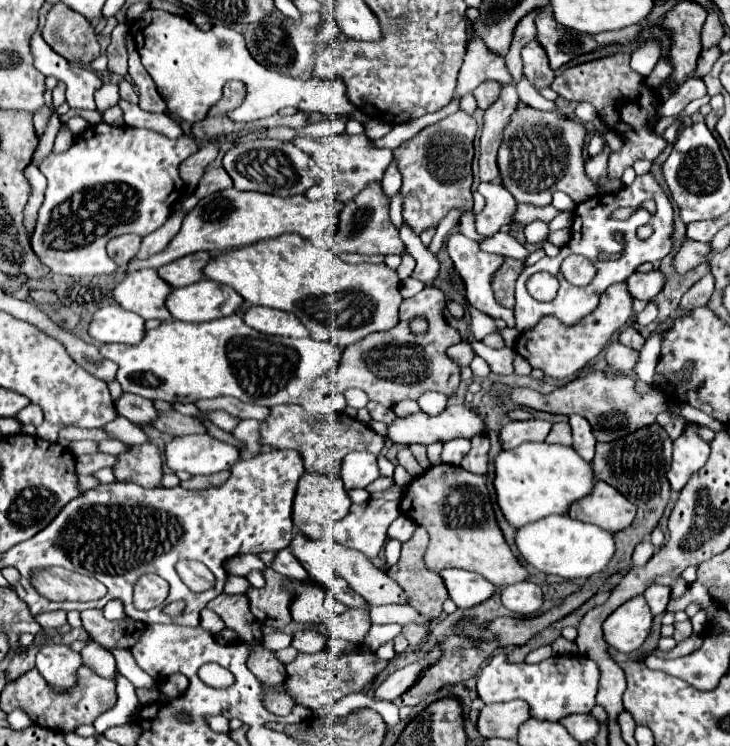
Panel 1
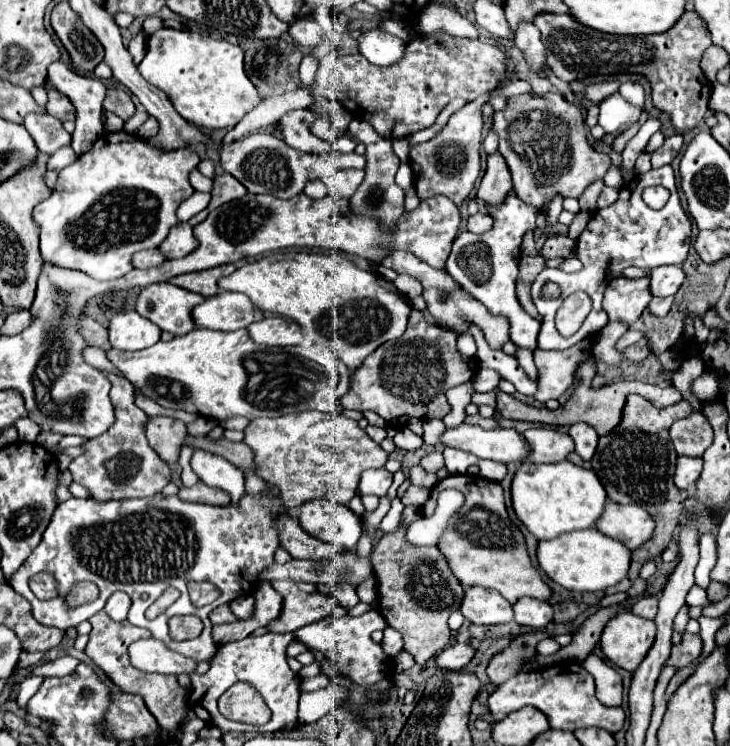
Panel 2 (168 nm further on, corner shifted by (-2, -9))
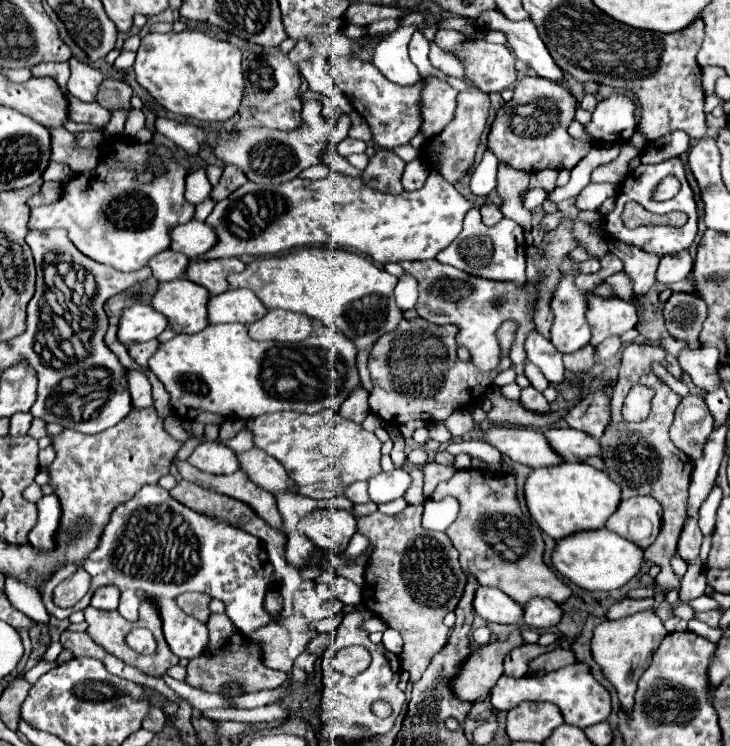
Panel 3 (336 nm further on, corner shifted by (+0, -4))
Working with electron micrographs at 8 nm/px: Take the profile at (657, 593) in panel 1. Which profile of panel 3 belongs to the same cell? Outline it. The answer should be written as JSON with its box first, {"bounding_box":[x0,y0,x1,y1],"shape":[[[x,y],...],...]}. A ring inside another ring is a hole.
{"bounding_box":[605,598,655,620],"shape":[[[625,598],[625,600],[621,600],[621,602],[615,602],[615,604],[607,610],[605,618],[607,618],[607,620],[619,620],[619,618],[631,616],[631,614],[635,614],[635,612],[653,608],[653,602],[655,602],[653,598],[645,598],[645,600],[631,600],[631,598]]]}

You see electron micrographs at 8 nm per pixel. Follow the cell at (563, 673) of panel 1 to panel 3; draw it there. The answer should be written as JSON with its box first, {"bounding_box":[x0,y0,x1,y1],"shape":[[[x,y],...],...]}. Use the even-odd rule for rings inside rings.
{"bounding_box":[491,662,611,728],"shape":[[[575,662],[573,666],[559,668],[555,672],[549,672],[547,676],[523,676],[523,678],[507,678],[501,676],[495,688],[491,690],[491,704],[497,710],[511,710],[517,704],[525,700],[535,700],[535,702],[551,702],[557,704],[559,710],[563,712],[563,718],[567,724],[573,724],[577,728],[587,728],[593,724],[599,724],[607,720],[611,712],[611,698],[605,686],[601,686],[589,672],[587,664]]]}

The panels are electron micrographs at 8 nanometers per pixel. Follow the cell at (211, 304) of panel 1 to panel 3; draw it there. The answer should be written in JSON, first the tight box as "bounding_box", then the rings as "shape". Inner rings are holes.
{"bounding_box":[209,288,267,326],"shape":[[[231,288],[209,300],[209,324],[241,322],[249,326],[257,322],[263,314],[267,314],[267,308],[251,290]]]}

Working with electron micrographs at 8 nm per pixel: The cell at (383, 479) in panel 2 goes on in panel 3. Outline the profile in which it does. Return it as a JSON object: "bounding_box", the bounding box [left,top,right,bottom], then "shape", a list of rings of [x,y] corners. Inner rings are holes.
{"bounding_box":[369,468,411,504],"shape":[[[395,468],[391,472],[381,472],[369,480],[369,496],[375,504],[385,504],[405,496],[409,486],[411,476],[403,468]]]}

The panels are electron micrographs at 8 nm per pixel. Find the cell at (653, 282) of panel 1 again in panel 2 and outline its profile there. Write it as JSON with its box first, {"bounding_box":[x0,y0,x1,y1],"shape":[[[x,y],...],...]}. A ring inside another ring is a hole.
{"bounding_box":[651,265,685,297],"shape":[[[667,265],[667,267],[657,267],[651,271],[651,295],[653,297],[671,297],[679,291],[681,283],[685,279],[685,273],[681,271],[679,265]]]}

